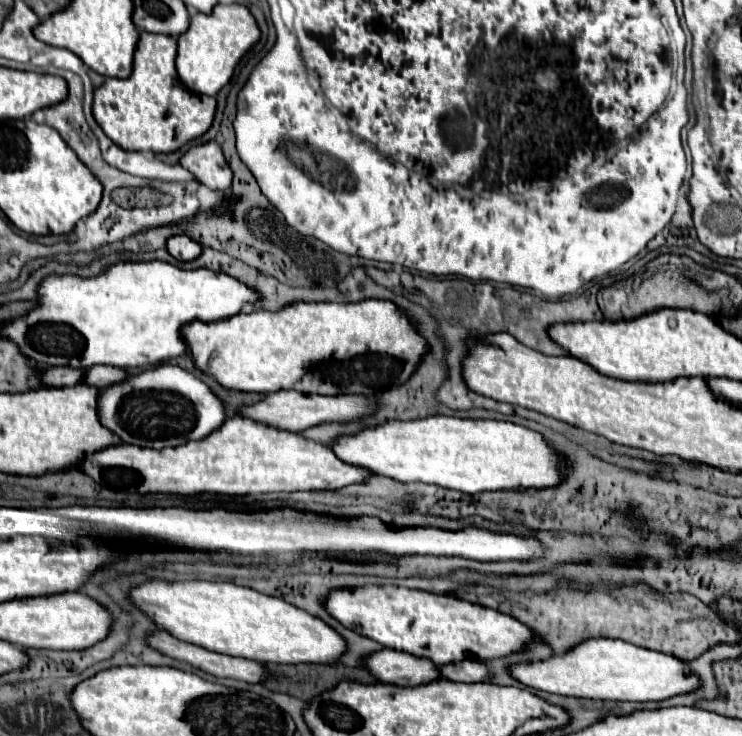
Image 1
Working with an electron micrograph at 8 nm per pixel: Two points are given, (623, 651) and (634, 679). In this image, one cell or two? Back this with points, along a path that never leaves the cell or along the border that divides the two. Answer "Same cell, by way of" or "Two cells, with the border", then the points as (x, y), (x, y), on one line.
Same cell, by way of (626, 665)

